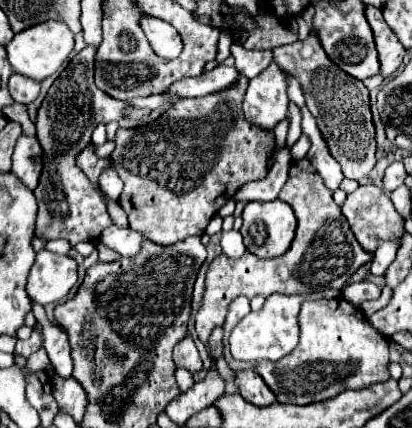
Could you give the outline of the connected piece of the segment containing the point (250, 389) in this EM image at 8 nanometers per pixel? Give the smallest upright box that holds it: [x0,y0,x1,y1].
[236,370,276,406]

